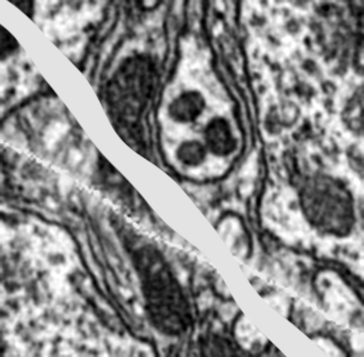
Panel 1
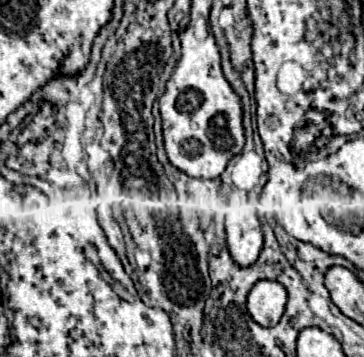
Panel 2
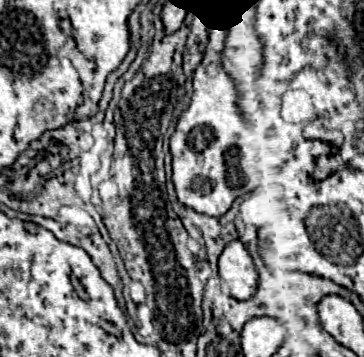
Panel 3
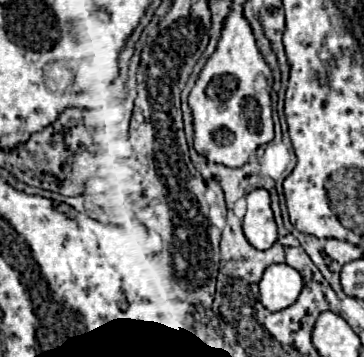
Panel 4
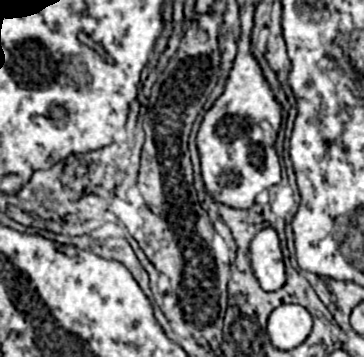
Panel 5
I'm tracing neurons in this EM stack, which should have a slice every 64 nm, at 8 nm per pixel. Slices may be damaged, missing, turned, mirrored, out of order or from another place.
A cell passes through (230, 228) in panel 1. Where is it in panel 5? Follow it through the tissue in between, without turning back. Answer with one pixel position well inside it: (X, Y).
(268, 265)

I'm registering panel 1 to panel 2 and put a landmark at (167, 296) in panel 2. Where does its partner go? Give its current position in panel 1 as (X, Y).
(155, 324)

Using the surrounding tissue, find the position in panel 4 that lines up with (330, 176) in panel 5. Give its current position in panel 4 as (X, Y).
(327, 136)

